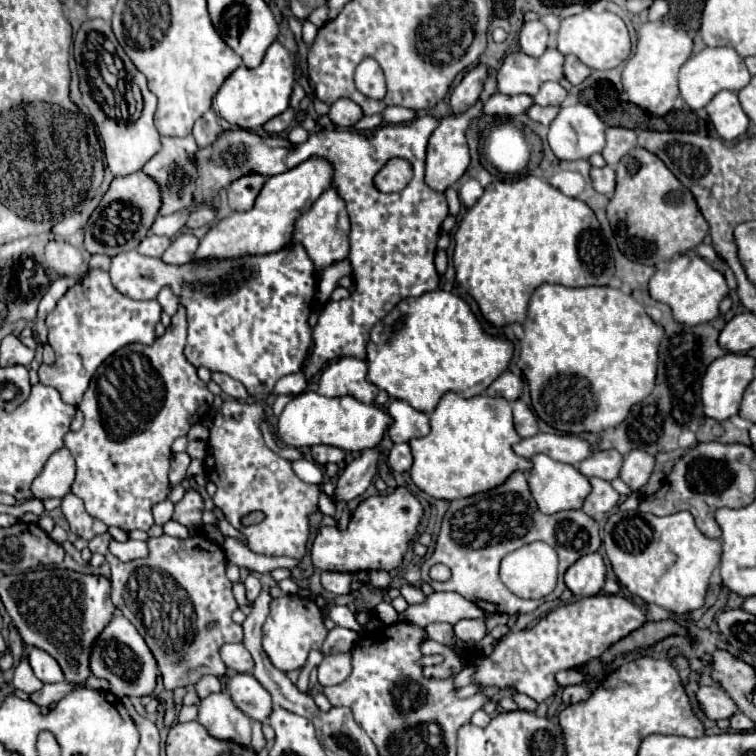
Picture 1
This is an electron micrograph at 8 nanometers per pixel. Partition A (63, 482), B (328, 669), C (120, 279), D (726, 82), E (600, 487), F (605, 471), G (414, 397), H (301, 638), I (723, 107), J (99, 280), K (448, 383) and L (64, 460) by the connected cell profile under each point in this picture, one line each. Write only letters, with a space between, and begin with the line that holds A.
A L
B
C
D
E
F
G K
H
I
J

